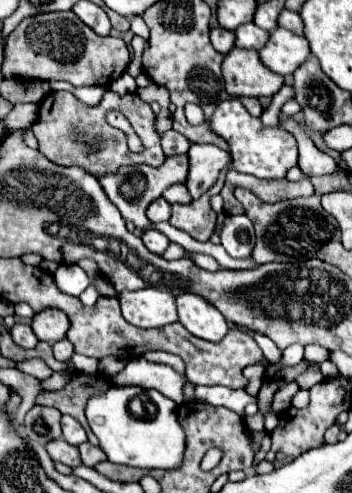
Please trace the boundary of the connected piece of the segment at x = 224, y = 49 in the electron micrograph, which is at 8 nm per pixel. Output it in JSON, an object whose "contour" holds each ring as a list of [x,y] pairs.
{"contour":[[[216,27],[216,29],[210,31],[210,41],[212,41],[212,45],[214,45],[216,51],[220,51],[222,55],[226,55],[234,47],[234,31]]]}

